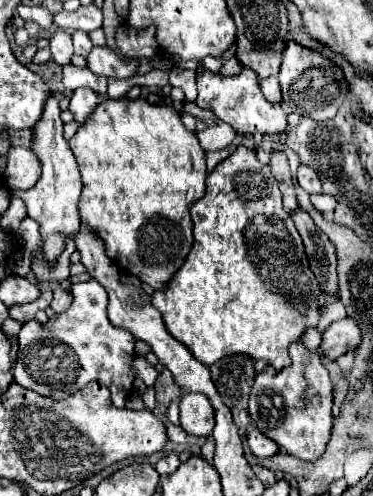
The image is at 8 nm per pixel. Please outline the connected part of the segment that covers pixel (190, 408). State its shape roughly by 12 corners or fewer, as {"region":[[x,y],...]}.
{"region":[[204,394],[180,400],[182,428],[208,438],[214,408]]}

